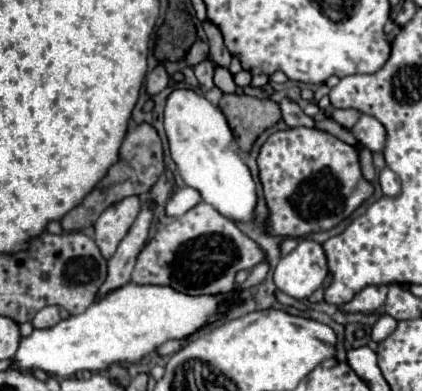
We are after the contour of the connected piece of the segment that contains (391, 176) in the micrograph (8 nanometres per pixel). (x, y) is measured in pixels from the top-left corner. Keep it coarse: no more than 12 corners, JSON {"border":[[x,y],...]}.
{"border":[[381,170],[379,182],[385,196],[397,196],[401,190],[397,174]]}

